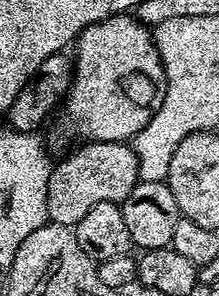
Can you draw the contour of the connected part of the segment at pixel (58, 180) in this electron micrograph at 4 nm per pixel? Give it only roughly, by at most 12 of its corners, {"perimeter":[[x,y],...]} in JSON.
{"perimeter":[[81,143],[48,183],[48,218],[74,226],[140,183],[131,143]]}

